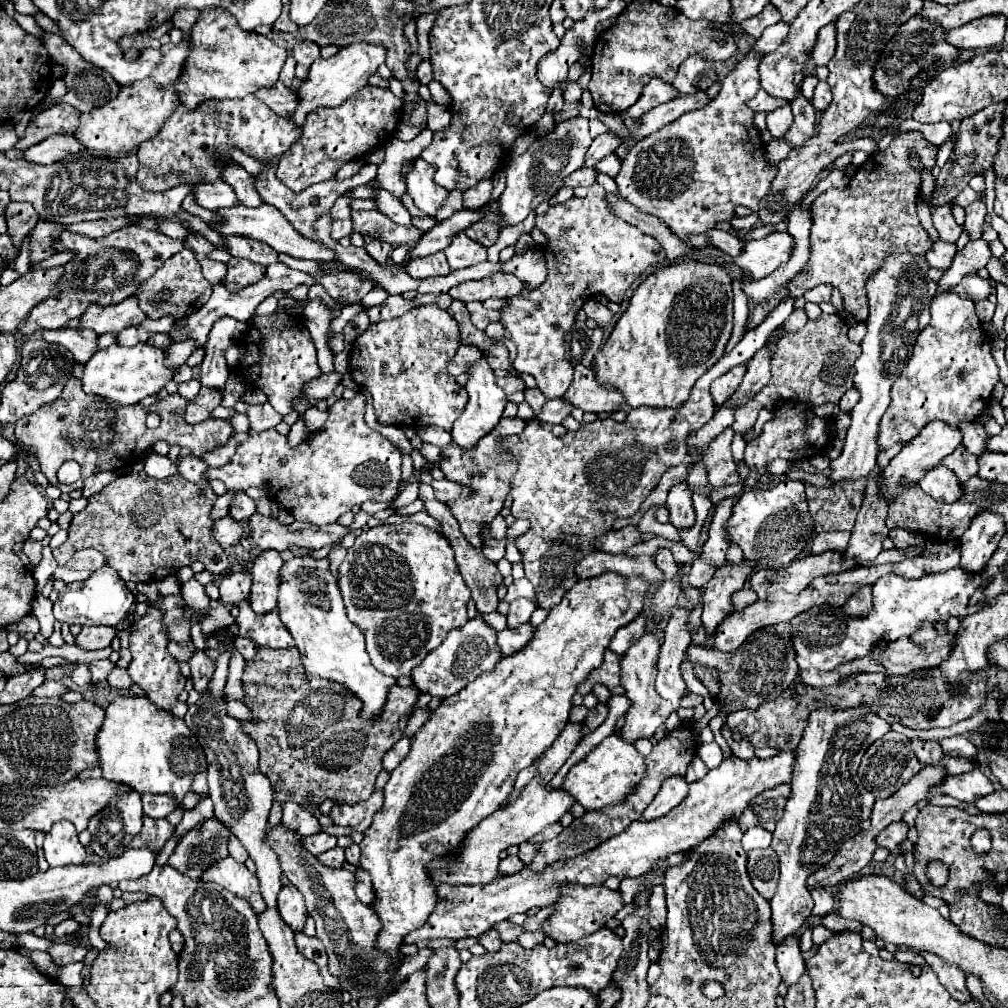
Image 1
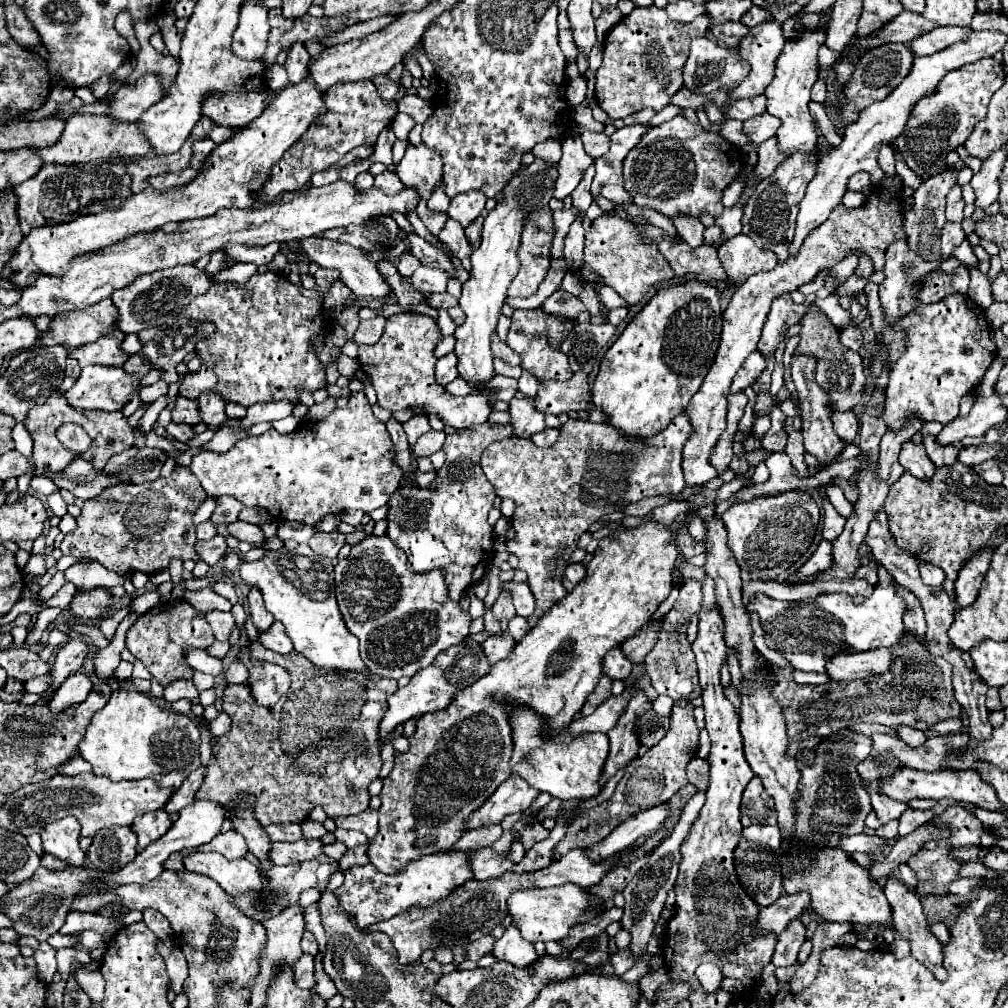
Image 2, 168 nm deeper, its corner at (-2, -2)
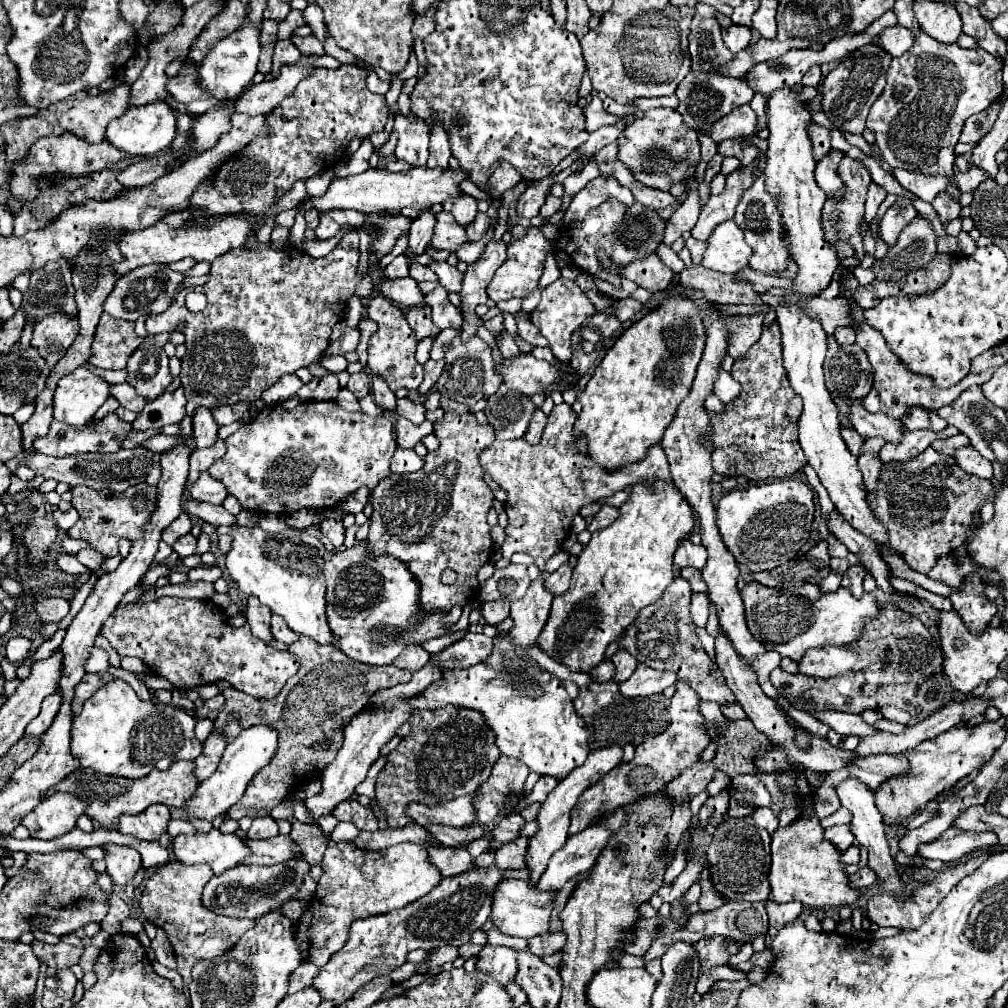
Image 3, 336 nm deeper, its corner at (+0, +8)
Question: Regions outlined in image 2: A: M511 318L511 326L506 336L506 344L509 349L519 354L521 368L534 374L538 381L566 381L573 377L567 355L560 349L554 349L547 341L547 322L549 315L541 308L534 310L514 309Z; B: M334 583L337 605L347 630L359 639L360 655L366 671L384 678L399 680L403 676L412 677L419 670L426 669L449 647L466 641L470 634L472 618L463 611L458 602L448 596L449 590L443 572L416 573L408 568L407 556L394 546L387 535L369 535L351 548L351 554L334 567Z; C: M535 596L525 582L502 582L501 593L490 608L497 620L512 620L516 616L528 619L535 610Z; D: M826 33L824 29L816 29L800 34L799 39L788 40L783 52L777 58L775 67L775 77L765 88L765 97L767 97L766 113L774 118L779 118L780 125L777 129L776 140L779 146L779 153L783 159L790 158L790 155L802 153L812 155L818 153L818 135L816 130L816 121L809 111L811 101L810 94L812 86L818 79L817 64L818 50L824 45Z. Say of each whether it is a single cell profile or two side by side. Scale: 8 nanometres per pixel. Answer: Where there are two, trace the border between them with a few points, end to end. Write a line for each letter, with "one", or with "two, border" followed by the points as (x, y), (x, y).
A: one
B: one
C: two, border (501, 593), (504, 591), (510, 596), (511, 604), (516, 614)
D: one

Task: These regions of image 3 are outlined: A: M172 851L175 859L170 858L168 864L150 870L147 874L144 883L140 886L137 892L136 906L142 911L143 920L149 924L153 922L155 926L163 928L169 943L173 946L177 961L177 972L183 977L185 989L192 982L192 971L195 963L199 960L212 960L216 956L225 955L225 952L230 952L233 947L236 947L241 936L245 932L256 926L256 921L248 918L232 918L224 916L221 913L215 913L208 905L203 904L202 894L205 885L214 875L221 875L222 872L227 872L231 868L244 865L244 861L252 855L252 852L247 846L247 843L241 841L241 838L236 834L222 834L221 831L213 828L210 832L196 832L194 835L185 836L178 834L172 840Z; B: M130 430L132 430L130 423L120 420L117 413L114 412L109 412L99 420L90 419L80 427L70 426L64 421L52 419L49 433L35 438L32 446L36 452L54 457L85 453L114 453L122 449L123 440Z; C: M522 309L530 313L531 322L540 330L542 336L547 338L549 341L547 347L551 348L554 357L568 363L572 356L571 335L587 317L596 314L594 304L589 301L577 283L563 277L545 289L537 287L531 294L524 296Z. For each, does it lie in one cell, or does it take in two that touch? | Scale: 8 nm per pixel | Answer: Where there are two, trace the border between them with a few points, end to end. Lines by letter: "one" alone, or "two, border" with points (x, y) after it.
A: two, border (175, 859), (187, 864), (205, 863), (214, 874)
B: one
C: two, border (543, 289), (537, 305), (530, 313)

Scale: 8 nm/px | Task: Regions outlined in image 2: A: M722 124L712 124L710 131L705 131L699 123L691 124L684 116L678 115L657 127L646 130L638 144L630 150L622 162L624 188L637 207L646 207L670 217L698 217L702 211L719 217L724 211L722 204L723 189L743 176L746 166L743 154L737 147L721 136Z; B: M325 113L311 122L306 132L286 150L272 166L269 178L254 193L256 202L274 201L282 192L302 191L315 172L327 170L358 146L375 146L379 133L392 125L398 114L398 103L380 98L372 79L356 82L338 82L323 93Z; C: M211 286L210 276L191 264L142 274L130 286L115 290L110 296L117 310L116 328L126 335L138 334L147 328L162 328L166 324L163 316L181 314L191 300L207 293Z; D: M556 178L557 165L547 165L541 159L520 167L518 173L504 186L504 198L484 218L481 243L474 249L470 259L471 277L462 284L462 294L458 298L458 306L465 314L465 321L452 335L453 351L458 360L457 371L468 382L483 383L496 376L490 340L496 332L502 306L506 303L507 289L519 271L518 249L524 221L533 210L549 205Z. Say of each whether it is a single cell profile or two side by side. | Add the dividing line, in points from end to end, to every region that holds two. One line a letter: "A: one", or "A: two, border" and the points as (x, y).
A: one
B: one
C: one
D: one

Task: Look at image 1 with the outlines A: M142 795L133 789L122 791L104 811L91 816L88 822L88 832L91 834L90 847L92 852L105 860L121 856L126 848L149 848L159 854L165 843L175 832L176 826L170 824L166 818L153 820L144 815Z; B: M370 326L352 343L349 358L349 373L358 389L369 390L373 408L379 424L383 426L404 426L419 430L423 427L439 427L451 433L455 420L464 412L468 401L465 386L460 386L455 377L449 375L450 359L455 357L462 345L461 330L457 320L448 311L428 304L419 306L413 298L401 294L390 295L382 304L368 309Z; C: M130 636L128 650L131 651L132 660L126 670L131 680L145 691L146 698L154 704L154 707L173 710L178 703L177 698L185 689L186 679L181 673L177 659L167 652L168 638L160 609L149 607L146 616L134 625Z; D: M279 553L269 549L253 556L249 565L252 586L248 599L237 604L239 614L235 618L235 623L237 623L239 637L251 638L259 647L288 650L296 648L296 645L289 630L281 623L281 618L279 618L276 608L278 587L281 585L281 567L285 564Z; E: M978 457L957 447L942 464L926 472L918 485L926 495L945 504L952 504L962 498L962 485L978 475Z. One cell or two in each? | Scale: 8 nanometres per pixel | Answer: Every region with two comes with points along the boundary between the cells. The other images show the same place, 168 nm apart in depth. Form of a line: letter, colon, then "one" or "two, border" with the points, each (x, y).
A: two, border (145, 816), (142, 819), (140, 830), (129, 841), (128, 846)
B: two, border (416, 308), (412, 307), (400, 315), (370, 323)
C: one
D: two, border (248, 598), (249, 605), (258, 614), (263, 614), (275, 606)
E: two, border (942, 463), (953, 473), (962, 484)

